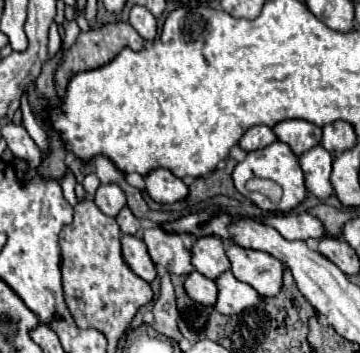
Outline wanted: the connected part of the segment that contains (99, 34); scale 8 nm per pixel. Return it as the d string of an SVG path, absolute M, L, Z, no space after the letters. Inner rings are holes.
M116 22L116 24L106 24L102 28L92 28L88 32L80 32L76 44L68 50L62 66L58 66L56 70L56 86L60 88L60 94L64 94L66 90L66 84L70 82L70 78L78 72L84 72L84 70L94 70L94 68L100 68L104 64L108 64L110 60L114 60L114 56L118 56L120 50L124 48L132 48L132 50L142 50L144 48L144 40L140 38L140 34L126 22Z

